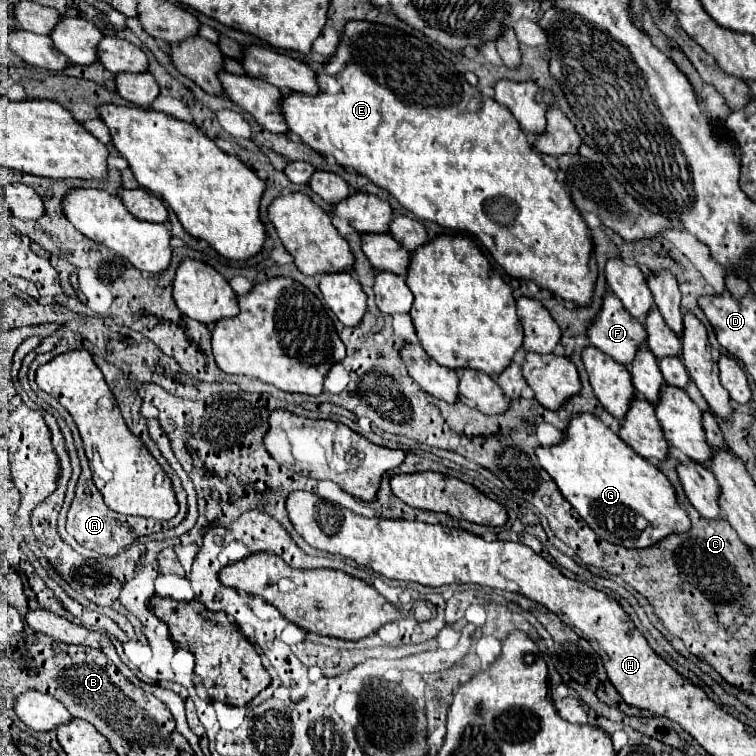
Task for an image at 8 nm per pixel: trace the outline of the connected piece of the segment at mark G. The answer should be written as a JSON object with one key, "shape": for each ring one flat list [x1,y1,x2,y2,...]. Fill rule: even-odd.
{"shape":[[594,414,574,416,564,440,556,446,538,446,536,456,586,524,612,544,648,548,670,534,686,534,690,530,690,518,678,506,670,480,656,464,636,454]]}

